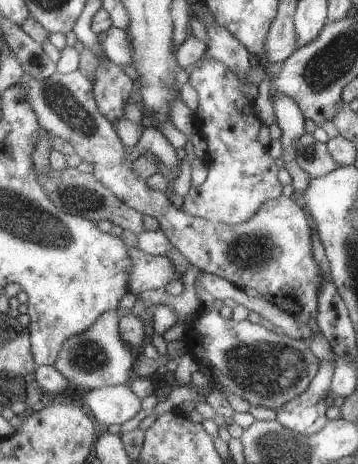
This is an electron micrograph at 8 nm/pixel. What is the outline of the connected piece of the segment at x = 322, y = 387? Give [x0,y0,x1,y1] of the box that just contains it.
[276,361,336,435]

